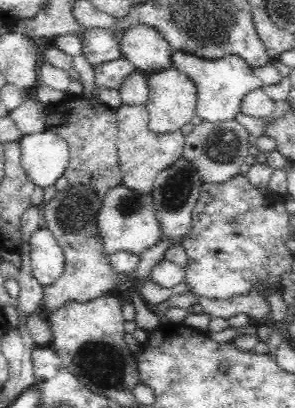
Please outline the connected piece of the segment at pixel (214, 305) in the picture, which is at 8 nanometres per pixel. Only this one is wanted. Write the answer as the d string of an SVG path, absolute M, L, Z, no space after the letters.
M253 288L248 291L247 295L234 295L226 300L198 298L202 312L211 317L227 319L238 313L245 313L249 319L257 323L269 321L270 307L267 306L267 302L265 297L261 297L261 293L257 293L257 289Z

